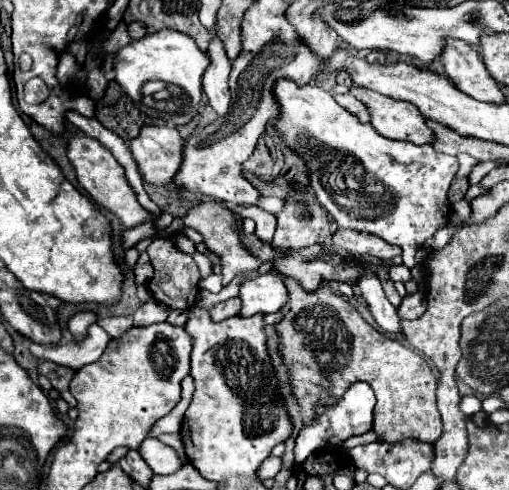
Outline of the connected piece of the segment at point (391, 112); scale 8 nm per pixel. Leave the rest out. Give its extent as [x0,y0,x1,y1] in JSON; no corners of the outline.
[352,87,434,145]

